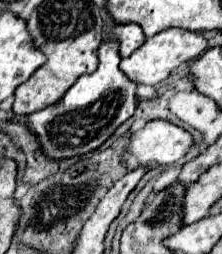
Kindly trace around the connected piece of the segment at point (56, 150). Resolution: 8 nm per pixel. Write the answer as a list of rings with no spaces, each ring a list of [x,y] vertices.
[[[105,38],[99,46],[99,68],[83,74],[71,90],[57,102],[27,118],[29,128],[39,136],[49,158],[71,158],[99,148],[119,124],[135,114],[137,84],[119,68],[119,40]]]

